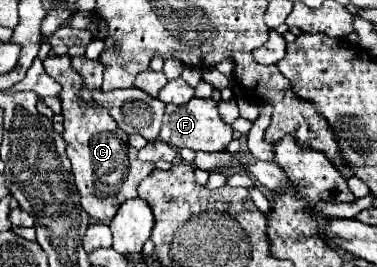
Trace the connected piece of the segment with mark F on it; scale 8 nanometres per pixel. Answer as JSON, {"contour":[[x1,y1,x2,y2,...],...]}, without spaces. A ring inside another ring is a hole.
{"contour":[[193,97,191,101,183,103,183,105,169,103,165,107,159,139,175,149,187,147,187,149,195,149,195,151,223,151,231,143,231,139,233,139,231,135,233,135,233,129,231,129,231,125,221,121,219,113,217,113,217,103,213,99]]}

